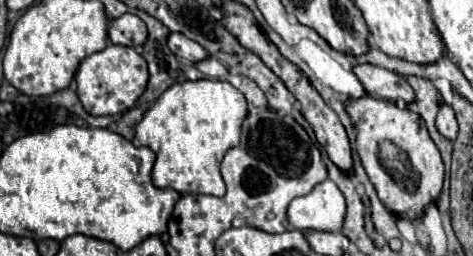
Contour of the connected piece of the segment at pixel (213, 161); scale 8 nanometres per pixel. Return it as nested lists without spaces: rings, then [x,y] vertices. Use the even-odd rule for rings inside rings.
[[[199,79],[175,83],[145,113],[135,129],[135,145],[147,145],[155,155],[153,185],[157,189],[175,189],[177,193],[225,195],[225,183],[219,165],[227,149],[239,145],[241,123],[247,115],[247,101],[227,81]]]

